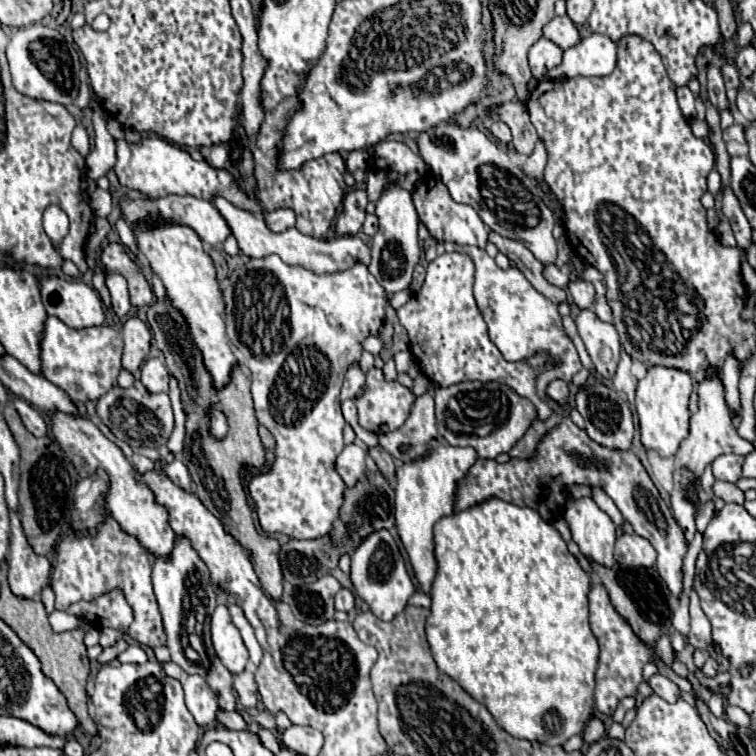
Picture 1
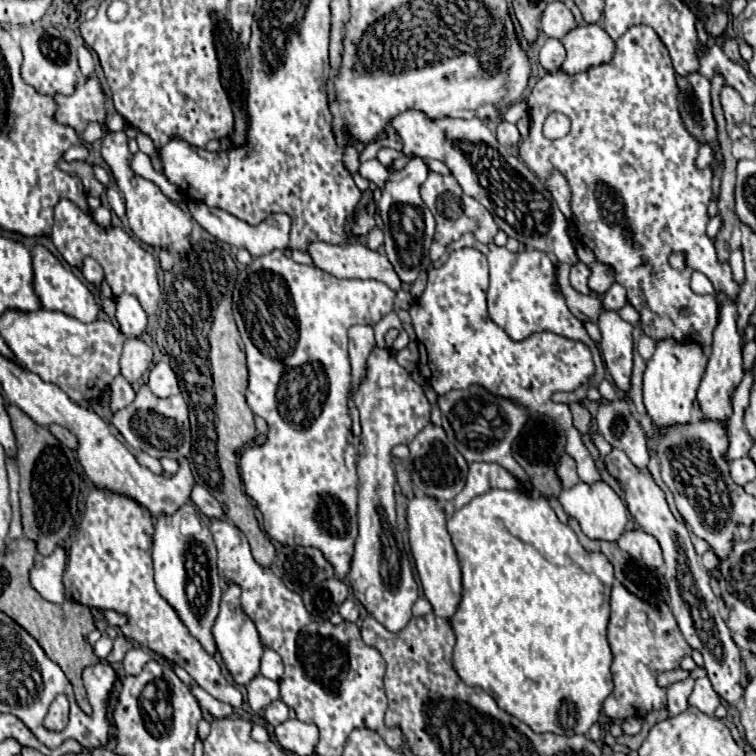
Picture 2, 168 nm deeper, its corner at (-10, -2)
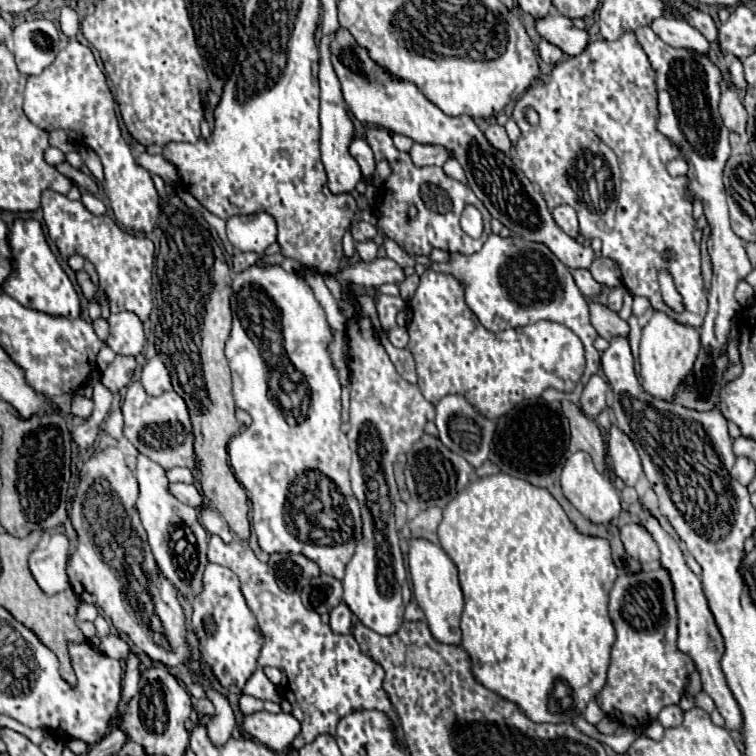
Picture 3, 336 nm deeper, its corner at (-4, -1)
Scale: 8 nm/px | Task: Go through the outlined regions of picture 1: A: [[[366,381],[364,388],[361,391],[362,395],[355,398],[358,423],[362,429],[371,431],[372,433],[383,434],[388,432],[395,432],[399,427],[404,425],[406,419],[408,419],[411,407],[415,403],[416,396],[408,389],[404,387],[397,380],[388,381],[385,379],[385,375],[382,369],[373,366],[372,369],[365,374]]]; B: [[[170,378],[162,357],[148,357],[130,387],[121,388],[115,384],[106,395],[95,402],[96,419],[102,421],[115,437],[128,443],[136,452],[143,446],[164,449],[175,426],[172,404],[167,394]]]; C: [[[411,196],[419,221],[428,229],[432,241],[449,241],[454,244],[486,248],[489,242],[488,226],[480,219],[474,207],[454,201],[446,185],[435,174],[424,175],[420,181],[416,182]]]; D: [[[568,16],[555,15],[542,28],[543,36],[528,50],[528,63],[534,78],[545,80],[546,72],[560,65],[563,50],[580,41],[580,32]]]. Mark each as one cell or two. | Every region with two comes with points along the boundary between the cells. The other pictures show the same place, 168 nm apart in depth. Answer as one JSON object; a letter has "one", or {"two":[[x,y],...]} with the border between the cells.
{"A":"one","B":{"two":[[139,374],[140,381],[151,392],[166,393]]},"C":"one","D":{"two":[[542,36],[552,40],[562,50]]}}

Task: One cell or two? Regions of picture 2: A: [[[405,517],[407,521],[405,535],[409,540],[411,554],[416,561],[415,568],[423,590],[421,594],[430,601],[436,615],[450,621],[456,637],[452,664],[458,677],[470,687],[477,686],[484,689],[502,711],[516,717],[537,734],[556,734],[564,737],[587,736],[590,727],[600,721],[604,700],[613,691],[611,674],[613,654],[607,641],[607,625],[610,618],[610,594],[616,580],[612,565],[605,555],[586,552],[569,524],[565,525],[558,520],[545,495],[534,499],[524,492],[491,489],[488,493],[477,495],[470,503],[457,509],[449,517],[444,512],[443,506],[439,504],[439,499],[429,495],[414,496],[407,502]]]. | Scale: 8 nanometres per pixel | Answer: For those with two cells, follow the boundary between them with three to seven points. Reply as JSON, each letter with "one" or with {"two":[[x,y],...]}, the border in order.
{"A":{"two":[[448,517],[446,519],[446,529],[459,564],[461,582],[459,601],[449,619]]}}

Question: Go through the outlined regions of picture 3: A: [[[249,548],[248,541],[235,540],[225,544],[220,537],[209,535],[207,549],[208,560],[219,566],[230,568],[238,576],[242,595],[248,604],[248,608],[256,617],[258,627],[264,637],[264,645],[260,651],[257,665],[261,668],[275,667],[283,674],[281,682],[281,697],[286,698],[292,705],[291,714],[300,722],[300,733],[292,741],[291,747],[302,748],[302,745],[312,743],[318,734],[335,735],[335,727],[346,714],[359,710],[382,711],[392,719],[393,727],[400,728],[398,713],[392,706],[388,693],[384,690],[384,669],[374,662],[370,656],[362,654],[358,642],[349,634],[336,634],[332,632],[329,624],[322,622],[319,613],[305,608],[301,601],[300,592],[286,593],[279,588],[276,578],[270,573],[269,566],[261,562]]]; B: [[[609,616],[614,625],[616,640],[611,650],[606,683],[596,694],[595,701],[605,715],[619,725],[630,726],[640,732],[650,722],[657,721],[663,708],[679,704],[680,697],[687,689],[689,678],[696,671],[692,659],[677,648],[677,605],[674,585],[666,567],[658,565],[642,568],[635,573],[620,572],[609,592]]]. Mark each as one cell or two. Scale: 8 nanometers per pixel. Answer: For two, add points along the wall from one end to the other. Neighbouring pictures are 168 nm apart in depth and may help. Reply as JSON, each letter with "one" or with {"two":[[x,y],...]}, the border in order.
{"A":"one","B":"one"}

